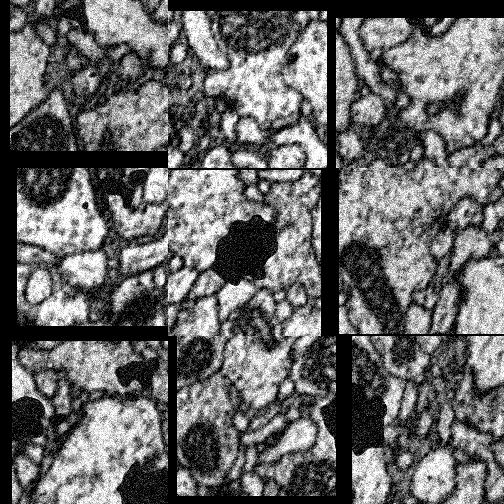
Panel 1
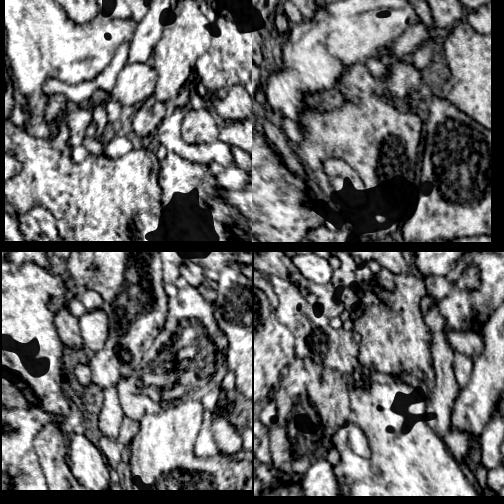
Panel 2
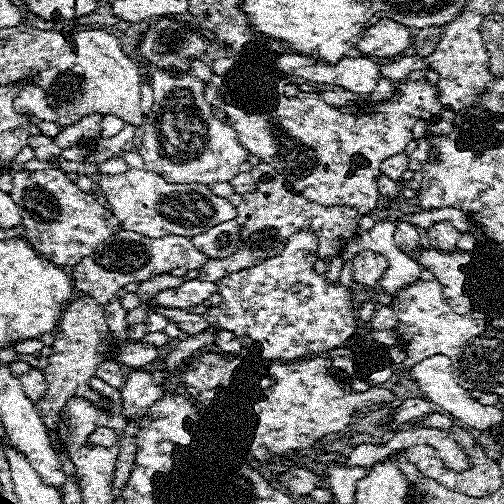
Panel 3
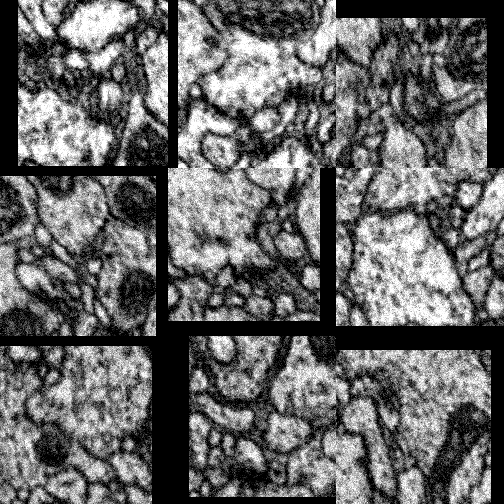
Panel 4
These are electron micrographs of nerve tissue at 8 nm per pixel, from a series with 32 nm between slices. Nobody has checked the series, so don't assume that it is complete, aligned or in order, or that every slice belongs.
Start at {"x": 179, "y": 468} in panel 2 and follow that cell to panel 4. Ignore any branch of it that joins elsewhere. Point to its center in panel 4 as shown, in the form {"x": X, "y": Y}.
{"x": 2, "y": 330}

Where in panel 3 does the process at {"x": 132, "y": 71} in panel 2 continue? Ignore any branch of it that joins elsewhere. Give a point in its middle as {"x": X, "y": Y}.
{"x": 442, "y": 237}

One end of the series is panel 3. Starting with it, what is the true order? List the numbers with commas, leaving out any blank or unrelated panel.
3, 4, 1, 2

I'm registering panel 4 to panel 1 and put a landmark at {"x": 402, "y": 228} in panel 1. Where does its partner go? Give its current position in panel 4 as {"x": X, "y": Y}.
{"x": 424, "y": 397}

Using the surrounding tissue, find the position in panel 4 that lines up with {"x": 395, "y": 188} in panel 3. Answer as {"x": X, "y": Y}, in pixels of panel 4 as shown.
{"x": 280, "y": 300}

